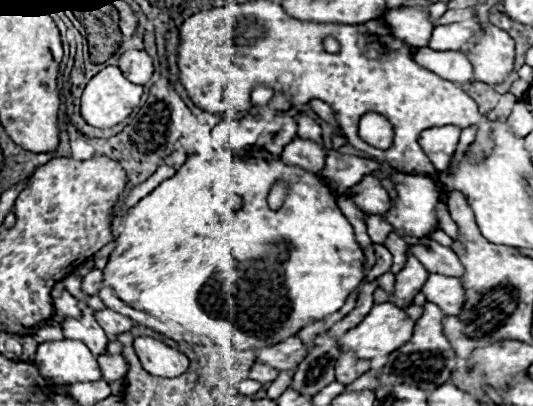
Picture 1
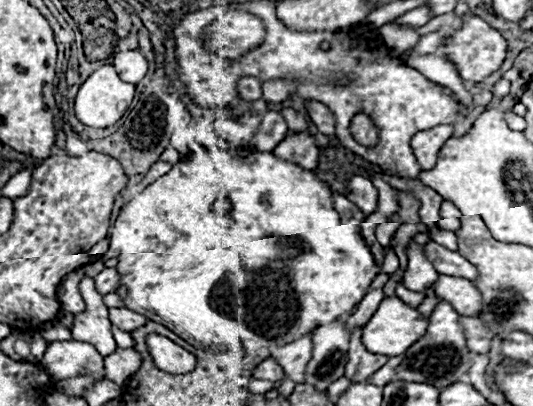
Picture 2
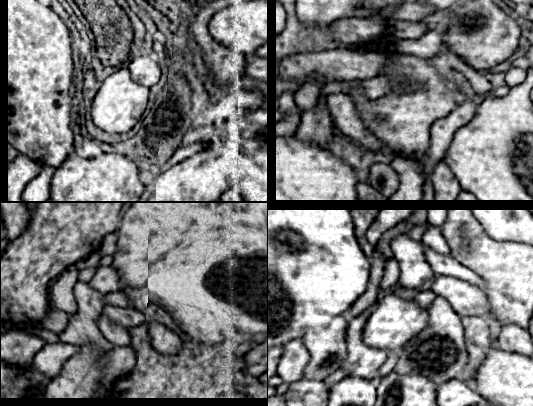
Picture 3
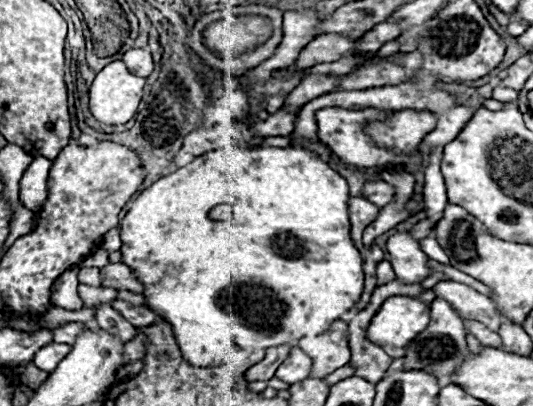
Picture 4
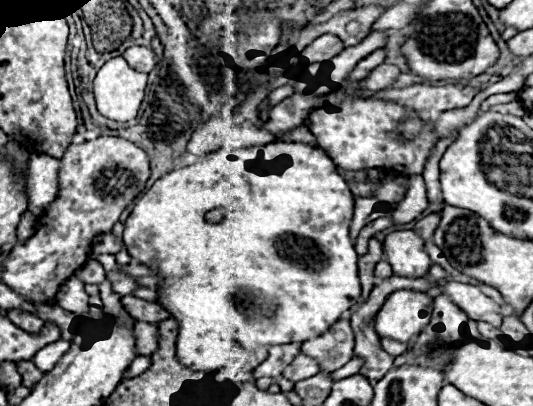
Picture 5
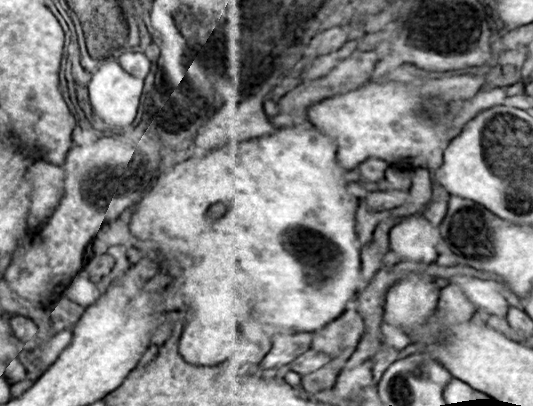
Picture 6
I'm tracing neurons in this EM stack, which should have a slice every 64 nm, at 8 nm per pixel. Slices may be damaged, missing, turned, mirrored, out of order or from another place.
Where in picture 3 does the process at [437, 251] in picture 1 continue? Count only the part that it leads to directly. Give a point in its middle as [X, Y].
[441, 264]

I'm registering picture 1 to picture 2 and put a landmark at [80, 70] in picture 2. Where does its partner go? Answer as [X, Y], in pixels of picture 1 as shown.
[88, 69]

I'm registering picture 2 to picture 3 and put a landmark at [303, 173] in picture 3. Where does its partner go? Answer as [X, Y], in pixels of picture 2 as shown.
[285, 187]

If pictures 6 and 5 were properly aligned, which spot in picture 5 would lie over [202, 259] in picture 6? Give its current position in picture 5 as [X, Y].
[197, 266]

